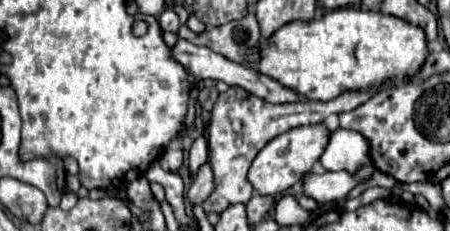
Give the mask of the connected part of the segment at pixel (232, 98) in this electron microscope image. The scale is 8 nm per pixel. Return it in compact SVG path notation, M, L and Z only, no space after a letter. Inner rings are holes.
M231 86L227 92L219 94L213 110L211 110L211 124L209 124L209 164L213 168L213 182L215 190L211 196L203 202L205 214L219 214L231 204L247 204L253 196L253 186L249 186L249 180L245 178L253 158L257 152L275 136L297 128L297 126L309 126L309 124L321 124L329 114L333 112L349 112L361 102L367 102L377 90L357 90L357 92L345 92L329 102L311 102L301 100L293 104L271 104L263 98L239 88Z

